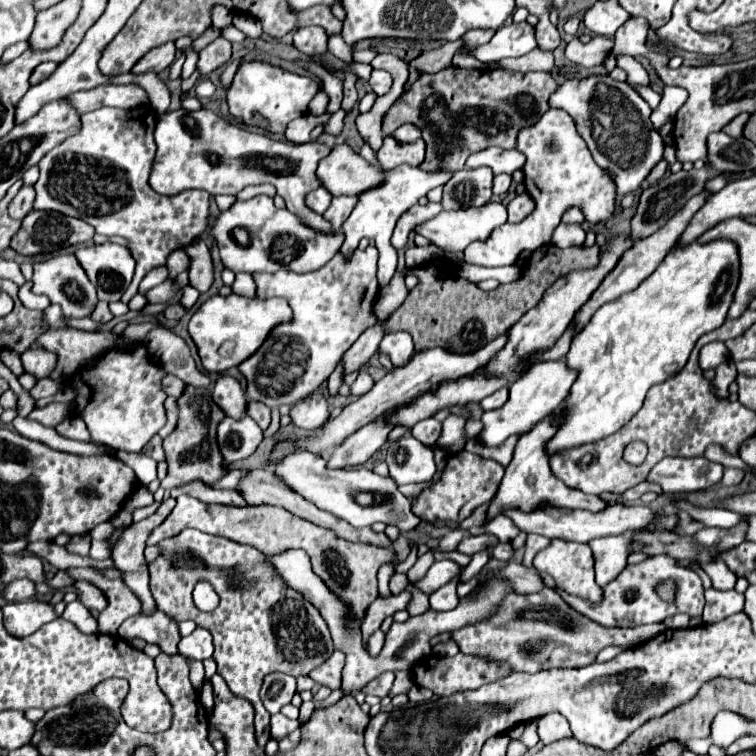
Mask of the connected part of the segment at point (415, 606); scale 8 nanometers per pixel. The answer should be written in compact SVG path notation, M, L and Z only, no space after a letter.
M407 584L407 590L411 592L411 602L405 608L409 612L409 616L417 616L417 614L425 612L429 608L429 596L423 594L419 588L415 588L413 584Z

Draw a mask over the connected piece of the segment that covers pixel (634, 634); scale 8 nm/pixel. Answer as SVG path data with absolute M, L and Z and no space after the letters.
M545 588L539 594L521 596L513 594L505 598L499 612L471 628L453 632L453 640L463 654L487 656L489 660L501 660L515 670L545 670L545 668L581 668L595 662L595 656L607 646L629 648L641 644L655 634L663 632L665 624L647 624L637 628L601 628L589 618L575 612L555 590Z

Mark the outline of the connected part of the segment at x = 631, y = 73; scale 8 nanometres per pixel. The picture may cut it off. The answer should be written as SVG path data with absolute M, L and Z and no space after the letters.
M619 56L617 58L617 66L627 72L627 82L629 84L649 86L649 74L647 74L647 70L633 56Z

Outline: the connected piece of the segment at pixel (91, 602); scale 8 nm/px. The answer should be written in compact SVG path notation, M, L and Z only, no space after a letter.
M75 582L75 590L77 590L77 600L87 608L87 610L103 610L107 606L107 600L103 596L103 592L89 584L89 582Z

